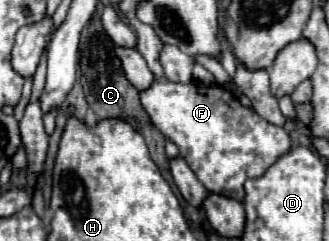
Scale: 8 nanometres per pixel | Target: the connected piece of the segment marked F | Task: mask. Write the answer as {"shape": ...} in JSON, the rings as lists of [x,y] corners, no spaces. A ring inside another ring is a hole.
{"shape":[[[156,80],[150,90],[140,92],[140,98],[154,126],[178,146],[180,156],[192,168],[196,178],[208,192],[220,196],[242,200],[244,182],[248,178],[260,178],[292,148],[284,128],[266,122],[252,108],[234,100],[236,96],[230,90],[218,84],[200,86]]]}

